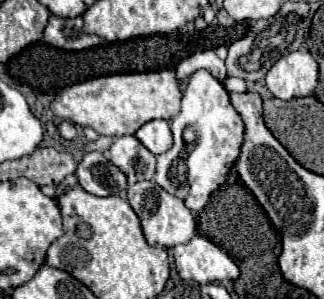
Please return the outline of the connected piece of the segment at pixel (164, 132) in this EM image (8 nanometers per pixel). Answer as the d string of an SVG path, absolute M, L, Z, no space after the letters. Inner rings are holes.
M154 119L154 121L144 123L136 131L136 139L154 155L160 155L172 147L172 131L170 131L168 121L164 119Z

